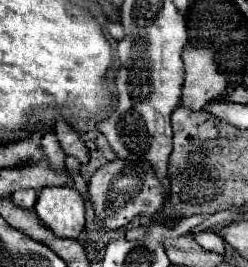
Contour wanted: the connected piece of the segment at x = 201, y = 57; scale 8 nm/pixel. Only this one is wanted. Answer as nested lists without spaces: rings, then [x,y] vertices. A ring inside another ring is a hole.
[[[187,46],[183,50],[185,84],[181,104],[191,110],[201,110],[207,102],[223,96],[227,76],[217,68],[215,50],[209,46]]]

